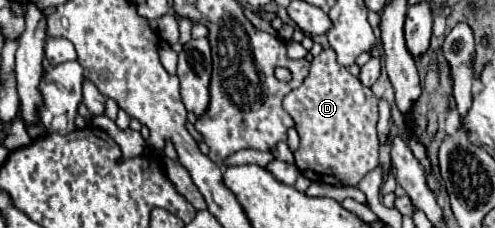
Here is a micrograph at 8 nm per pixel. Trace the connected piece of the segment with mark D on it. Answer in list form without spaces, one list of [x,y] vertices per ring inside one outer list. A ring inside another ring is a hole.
[[[325,49],[311,61],[311,71],[303,85],[283,99],[283,109],[293,117],[301,137],[295,165],[299,171],[317,183],[353,185],[379,165],[377,139],[377,103],[369,87],[363,87],[343,65],[337,63],[335,51]]]

